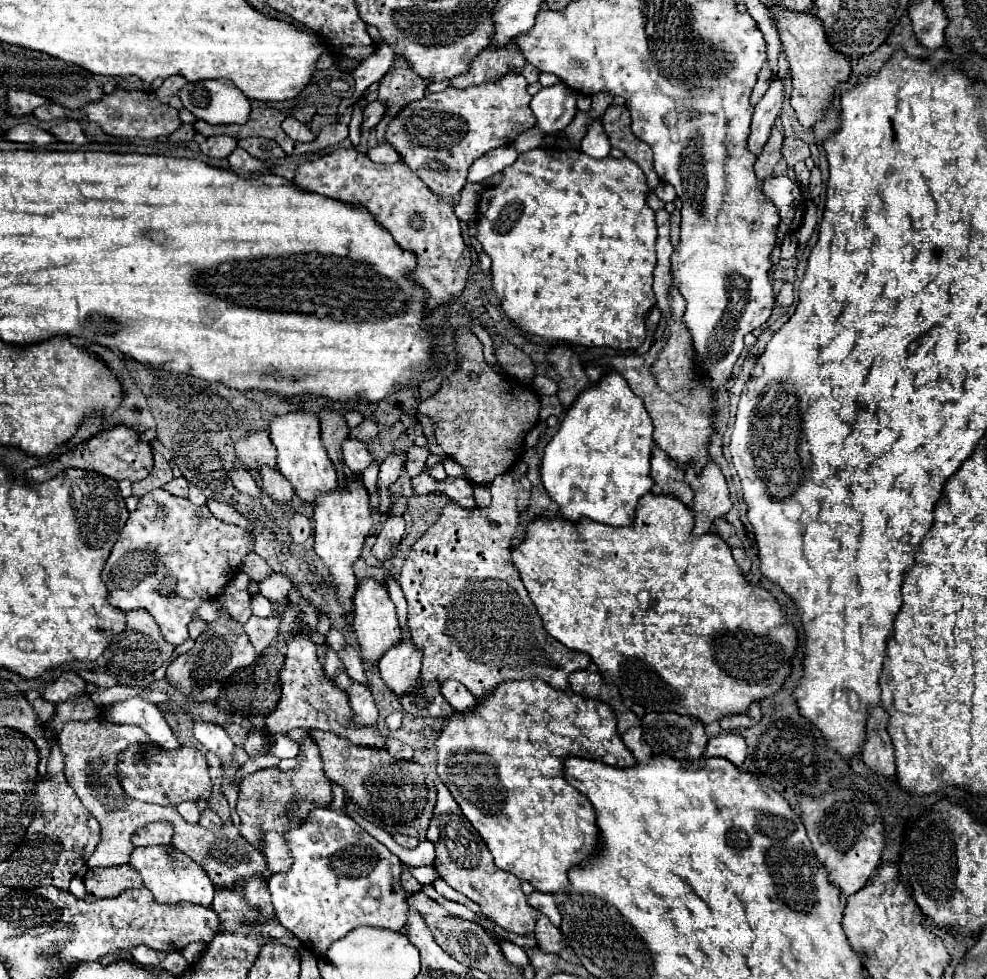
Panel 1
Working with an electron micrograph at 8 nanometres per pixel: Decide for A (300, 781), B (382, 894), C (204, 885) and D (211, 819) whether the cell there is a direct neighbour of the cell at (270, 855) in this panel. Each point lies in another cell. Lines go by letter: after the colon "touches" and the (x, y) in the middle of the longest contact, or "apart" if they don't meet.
A: touches (272, 830)
B: touches (289, 855)
C: apart
D: apart

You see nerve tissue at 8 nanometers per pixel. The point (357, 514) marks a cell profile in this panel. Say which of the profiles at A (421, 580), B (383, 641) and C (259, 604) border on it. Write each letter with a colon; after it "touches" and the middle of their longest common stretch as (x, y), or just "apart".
A: apart
B: touches (353, 596)
C: apart

